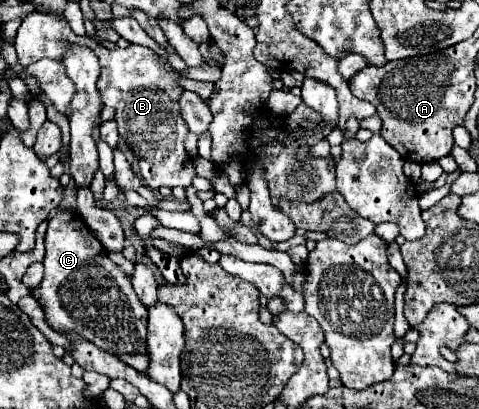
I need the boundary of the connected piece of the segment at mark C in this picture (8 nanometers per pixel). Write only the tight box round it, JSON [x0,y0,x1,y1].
[31,211,147,373]

